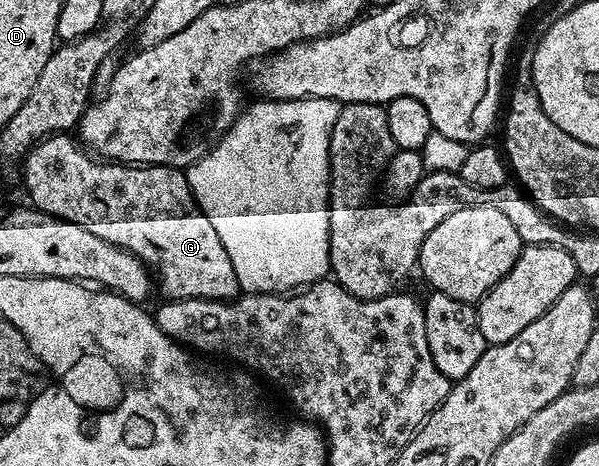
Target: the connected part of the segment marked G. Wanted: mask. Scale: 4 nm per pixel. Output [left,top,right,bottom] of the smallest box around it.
[22,132,241,302]

